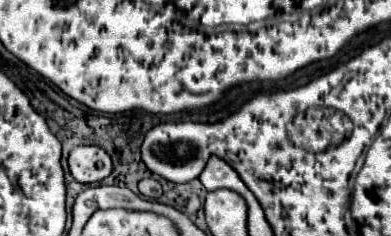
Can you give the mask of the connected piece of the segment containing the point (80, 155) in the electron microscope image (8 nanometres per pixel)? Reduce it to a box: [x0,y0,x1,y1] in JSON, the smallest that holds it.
[68,146,112,184]

